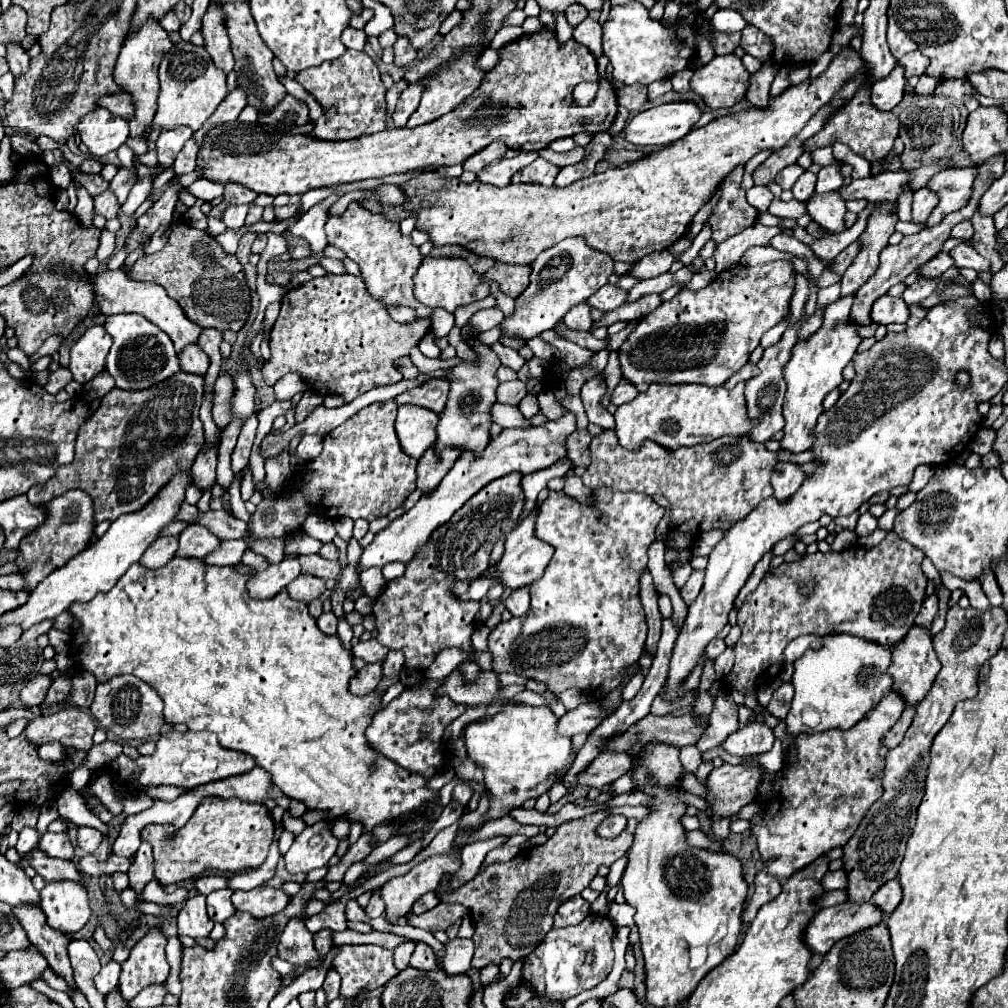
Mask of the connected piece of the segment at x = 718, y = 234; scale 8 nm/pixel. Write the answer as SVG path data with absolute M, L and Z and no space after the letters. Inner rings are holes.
M723 196L709 216L709 224L713 226L713 240L729 240L731 236L753 226L757 222L757 216L759 212L745 200L745 196L739 196L731 202Z

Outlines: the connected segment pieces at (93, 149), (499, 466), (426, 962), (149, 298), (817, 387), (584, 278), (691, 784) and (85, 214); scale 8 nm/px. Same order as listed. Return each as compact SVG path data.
M97 108L97 112L91 112L85 116L85 120L81 120L77 132L89 154L101 158L125 144L129 136L129 124L125 118L115 116L105 108Z
M565 414L557 422L547 422L543 426L533 426L527 430L519 428L509 428L503 430L497 438L489 440L489 446L481 456L459 456L453 464L453 468L445 474L437 490L433 494L425 494L419 498L419 502L405 512L403 516L395 518L389 522L387 528L383 528L379 534L375 534L375 540L363 550L359 566L361 570L365 568L383 568L389 562L411 562L413 556L417 554L417 548L425 546L431 532L437 526L443 526L469 498L473 498L483 486L489 482L511 474L511 472L521 472L521 474L531 474L541 468L549 468L557 458L565 456L565 440L567 436L575 432L575 414Z
M417 942L415 952L411 956L411 966L417 968L417 970L433 970L433 968L437 968L433 948L429 944L425 944L425 942Z
M107 270L103 274L89 276L89 278L93 282L93 288L95 288L101 312L105 316L109 316L109 314L121 314L121 312L137 312L137 314L149 318L149 322L153 322L157 328L161 328L167 336L171 336L177 352L185 344L197 342L201 326L197 326L197 324L193 324L193 322L187 320L187 316L183 314L181 306L165 292L165 288L161 284L155 284L155 282L135 282L135 280L127 278L123 270L113 270L113 272Z
M847 294L837 302L823 308L823 324L821 328L805 340L799 340L793 346L791 360L783 368L783 376L787 382L787 394L783 404L785 416L785 436L781 440L781 448L789 452L803 452L811 448L811 430L817 422L817 416L823 412L823 398L843 382L843 368L855 356L857 346L861 344L859 324L851 320L851 306L855 302L855 294Z
M575 236L565 238L559 244L541 252L531 268L533 272L529 288L521 294L521 298L515 300L513 316L505 318L499 324L501 330L509 336L533 338L539 336L543 330L553 328L565 316L565 312L569 312L571 306L587 300L603 284L607 284L609 276L615 270L615 260L609 254L587 246L583 236Z
M687 772L681 774L681 778L679 778L679 788L687 790L687 792L691 792L691 794L697 794L697 796L705 796L705 786L699 784L693 774L687 774Z
M75 182L75 184L79 186L79 202L77 202L73 214L77 216L77 220L83 226L93 226L93 214L95 214L95 210L93 210L93 198L87 194L87 190L79 182Z

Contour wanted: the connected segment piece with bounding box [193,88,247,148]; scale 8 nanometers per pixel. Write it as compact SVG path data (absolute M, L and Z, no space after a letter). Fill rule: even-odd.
M241 88L233 90L233 92L217 106L217 110L211 114L211 118L203 124L203 128L193 134L195 142L199 144L199 148L205 144L205 138L207 138L207 134L209 134L211 128L219 128L221 124L227 124L227 122L231 122L231 120L237 120L239 112L245 108L245 104L247 104L245 92L243 92Z

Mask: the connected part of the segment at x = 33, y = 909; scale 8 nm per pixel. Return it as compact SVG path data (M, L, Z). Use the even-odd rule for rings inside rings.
M21 904L13 908L15 918L21 922L21 926L27 932L27 938L31 944L35 944L41 954L47 958L49 966L69 982L69 986L75 986L73 982L73 970L67 956L67 944L69 938L61 932L55 932L45 922L45 914L37 904Z

